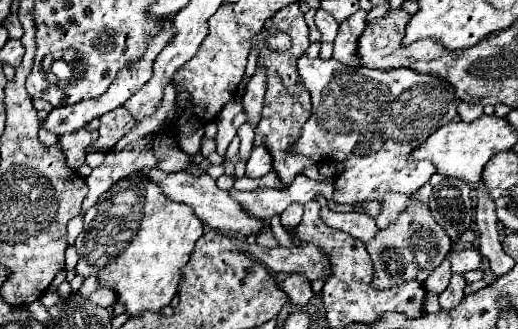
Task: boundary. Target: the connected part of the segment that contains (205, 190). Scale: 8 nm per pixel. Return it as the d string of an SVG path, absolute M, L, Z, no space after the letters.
M149 168L149 170L141 170L141 174L145 178L149 178L151 182L157 182L157 186L161 188L161 192L167 196L167 200L171 202L179 202L179 204L187 204L193 208L193 214L203 220L203 224L221 230L221 232L231 232L231 234L259 234L263 228L263 222L257 218L247 216L247 212L225 192L219 190L215 180L209 174L203 174L199 178L187 174L187 172L163 172L159 168Z

